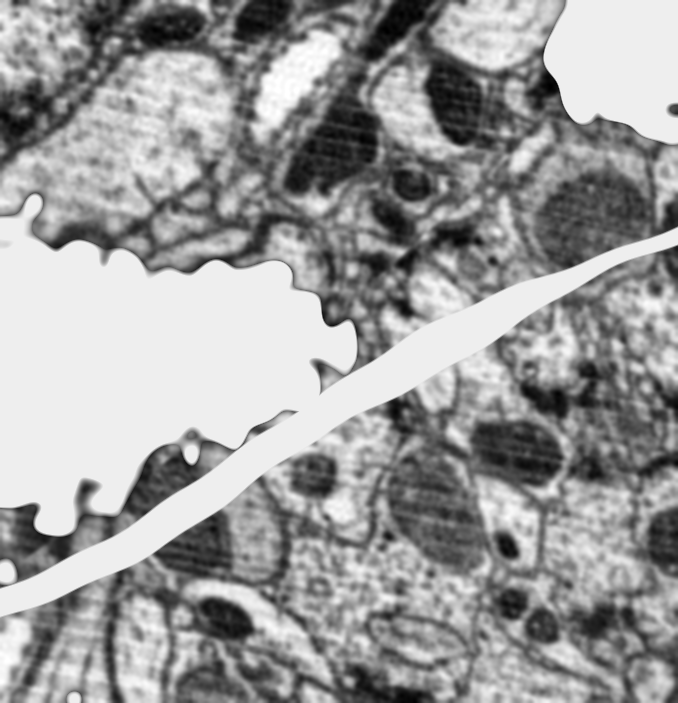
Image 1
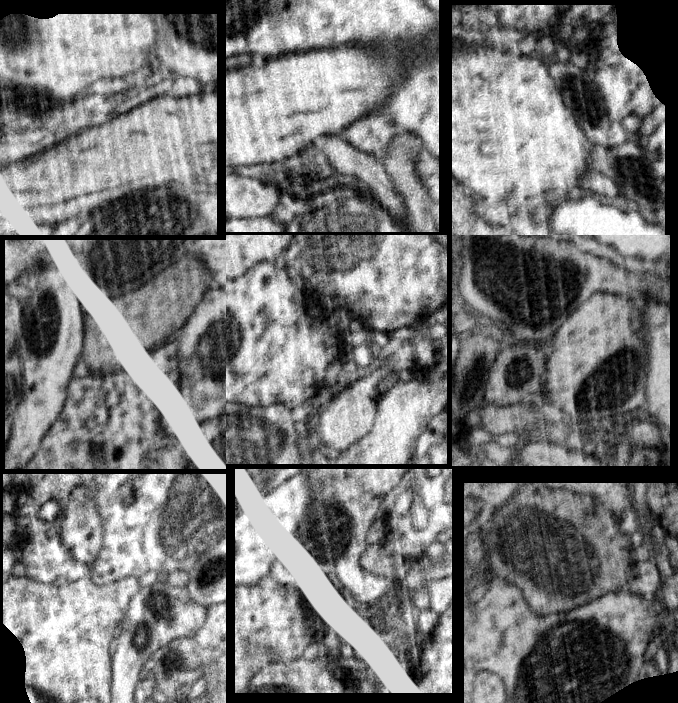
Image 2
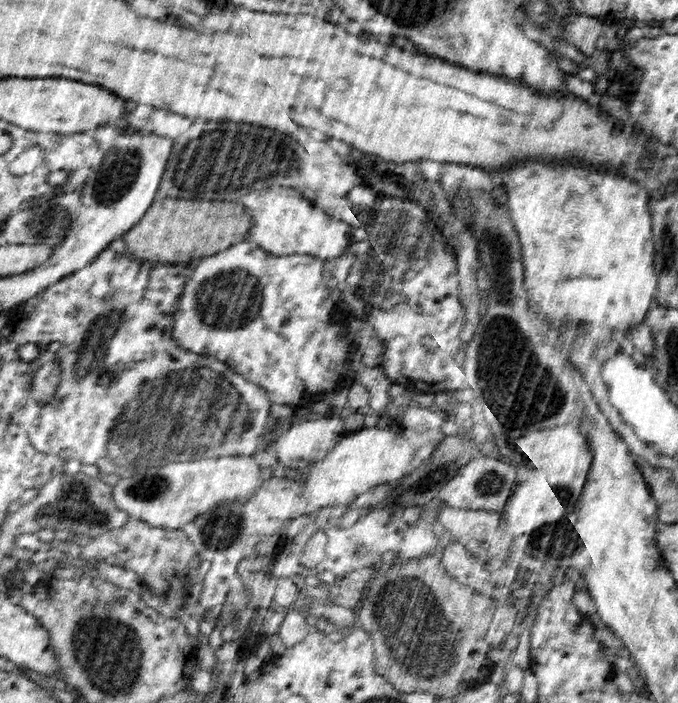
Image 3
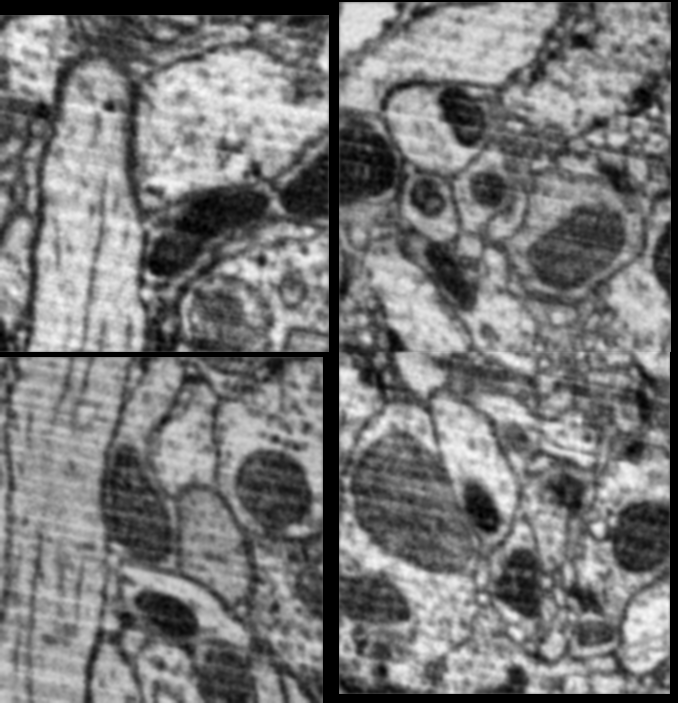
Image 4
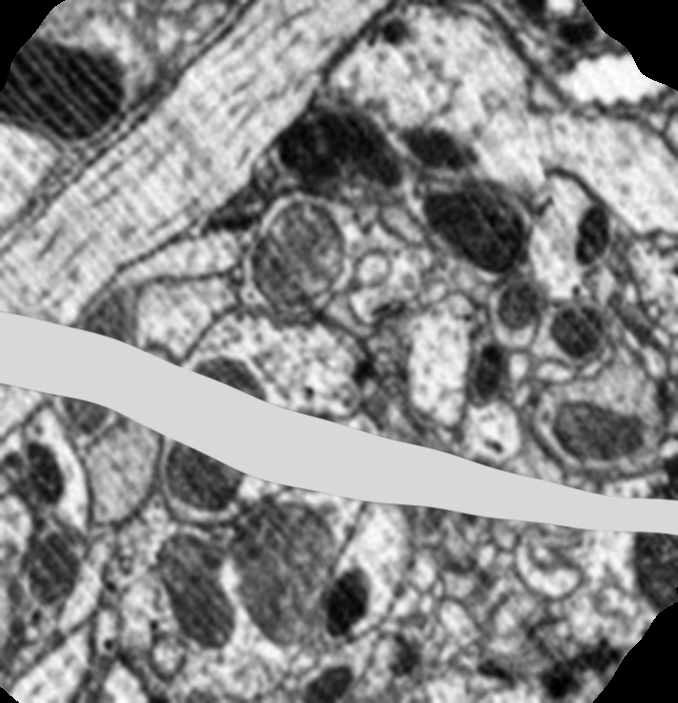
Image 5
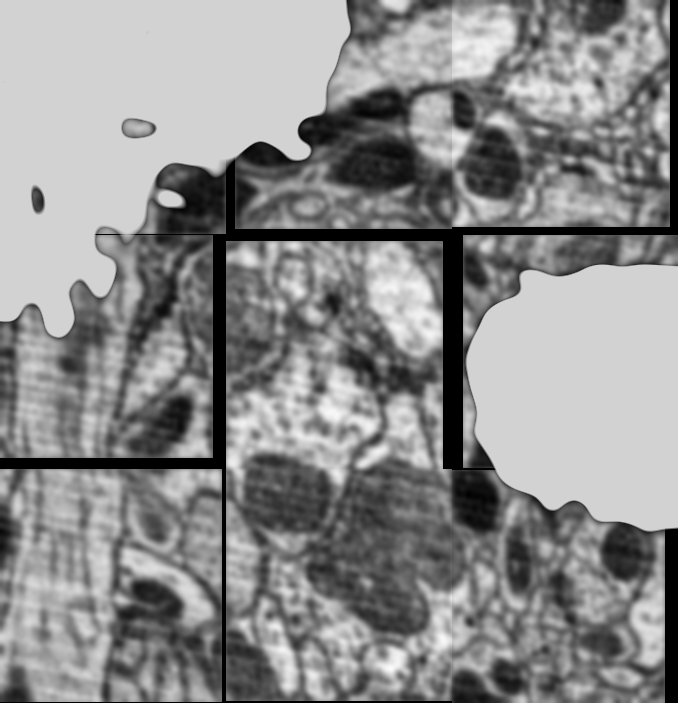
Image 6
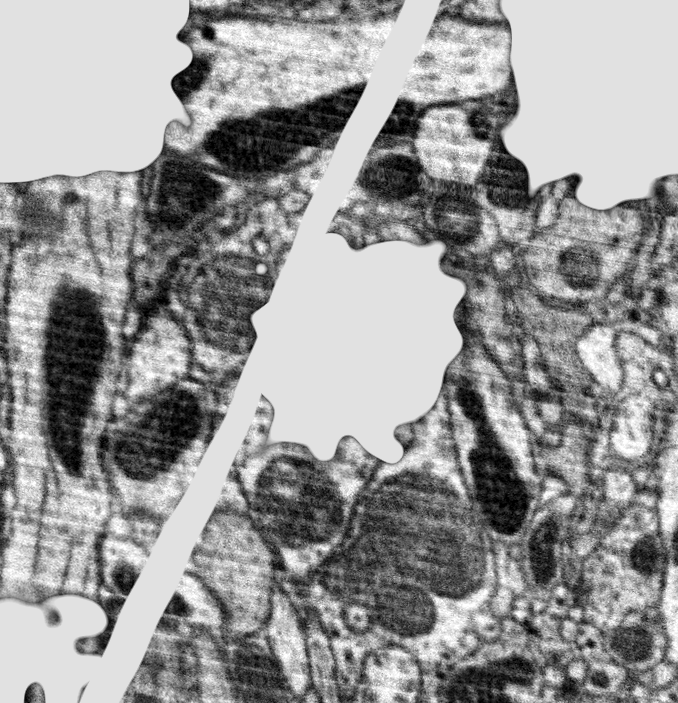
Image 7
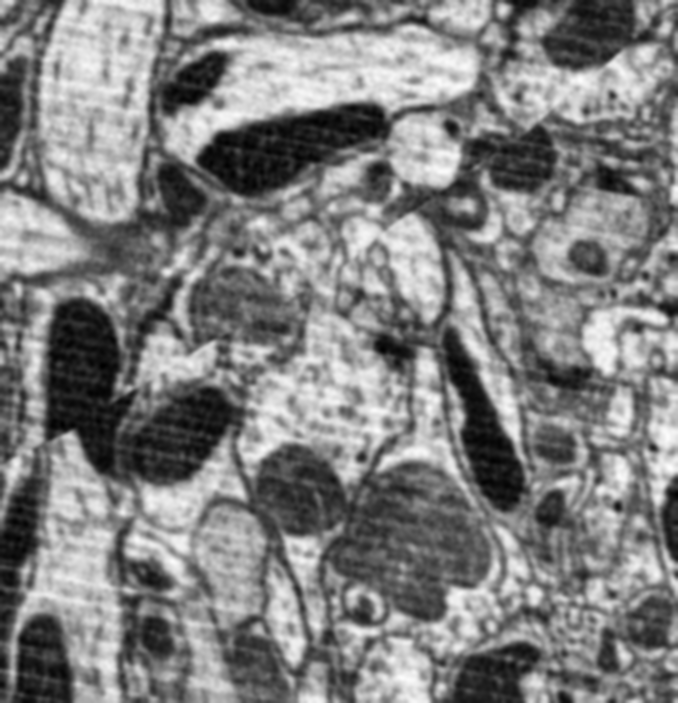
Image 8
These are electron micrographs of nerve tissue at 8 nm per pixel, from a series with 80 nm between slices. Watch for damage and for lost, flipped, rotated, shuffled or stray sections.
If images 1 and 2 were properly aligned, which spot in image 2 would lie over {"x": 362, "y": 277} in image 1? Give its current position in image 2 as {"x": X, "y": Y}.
{"x": 417, "y": 358}

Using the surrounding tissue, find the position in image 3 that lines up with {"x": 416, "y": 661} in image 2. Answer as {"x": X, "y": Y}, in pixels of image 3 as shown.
{"x": 237, "y": 679}

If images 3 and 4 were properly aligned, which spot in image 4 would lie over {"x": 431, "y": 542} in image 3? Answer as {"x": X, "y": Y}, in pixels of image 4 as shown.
{"x": 491, "y": 242}

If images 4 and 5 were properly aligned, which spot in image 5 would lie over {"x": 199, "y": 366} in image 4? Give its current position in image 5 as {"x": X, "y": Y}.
{"x": 247, "y": 273}

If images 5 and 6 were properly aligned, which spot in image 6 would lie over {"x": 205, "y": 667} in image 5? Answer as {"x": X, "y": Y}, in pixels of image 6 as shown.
{"x": 425, "y": 648}

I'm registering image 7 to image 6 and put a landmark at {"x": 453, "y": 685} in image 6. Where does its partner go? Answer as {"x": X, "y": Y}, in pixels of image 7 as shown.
{"x": 469, "y": 685}

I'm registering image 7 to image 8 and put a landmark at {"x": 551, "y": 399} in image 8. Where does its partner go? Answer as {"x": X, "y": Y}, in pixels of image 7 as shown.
{"x": 558, "y": 419}

